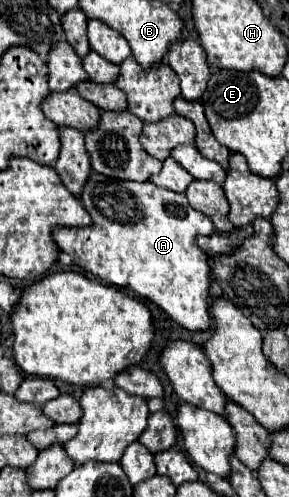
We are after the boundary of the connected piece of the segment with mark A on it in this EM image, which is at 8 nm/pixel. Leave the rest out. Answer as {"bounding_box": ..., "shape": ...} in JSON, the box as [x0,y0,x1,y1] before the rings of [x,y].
{"bounding_box":[54,173,212,331],"shape":[[[92,173],[80,197],[94,225],[54,229],[58,247],[72,255],[84,271],[100,277],[106,285],[138,293],[156,303],[188,331],[206,331],[212,325],[208,293],[212,271],[208,255],[196,245],[196,237],[212,235],[212,219],[192,209],[186,195],[166,191],[154,183],[112,181]]]}

